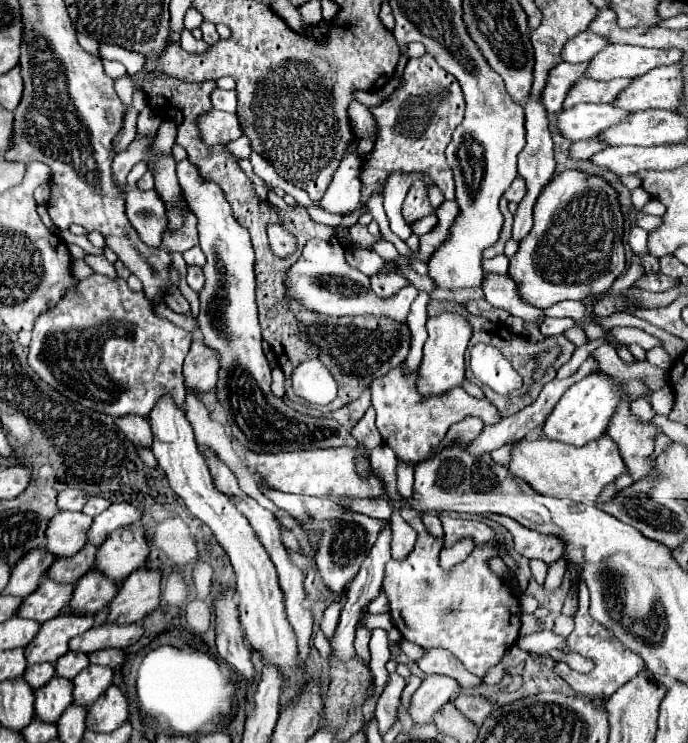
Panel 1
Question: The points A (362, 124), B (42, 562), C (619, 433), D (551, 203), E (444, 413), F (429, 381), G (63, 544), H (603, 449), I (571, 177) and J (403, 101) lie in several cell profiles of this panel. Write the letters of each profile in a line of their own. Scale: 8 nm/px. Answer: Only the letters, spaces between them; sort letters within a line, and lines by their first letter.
A
B
C
D I
E
F
G
H
J

